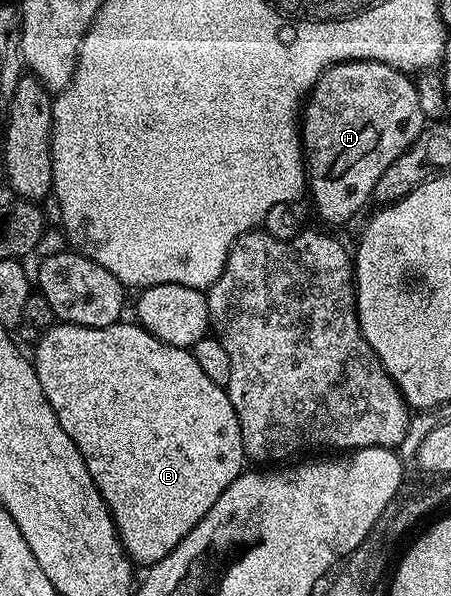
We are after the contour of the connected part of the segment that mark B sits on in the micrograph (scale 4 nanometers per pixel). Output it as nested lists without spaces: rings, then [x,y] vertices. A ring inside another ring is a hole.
[[[56,322],[51,325],[48,332],[42,333],[34,341],[35,356],[33,363],[37,382],[41,382],[41,390],[45,390],[45,398],[49,398],[49,406],[53,406],[53,414],[57,414],[57,422],[61,422],[61,430],[73,438],[77,450],[81,450],[81,458],[85,458],[85,466],[106,502],[107,509],[111,511],[111,517],[115,528],[119,531],[119,541],[123,543],[123,551],[136,565],[150,566],[161,562],[165,554],[169,554],[209,514],[213,502],[225,494],[225,490],[235,479],[240,476],[245,468],[245,453],[243,451],[243,439],[241,438],[241,426],[237,422],[237,414],[233,410],[233,402],[229,402],[227,389],[217,386],[197,366],[197,358],[193,358],[190,350],[169,346],[161,342],[153,334],[149,334],[138,322],[120,322],[110,324],[104,328],[90,328],[89,326],[77,326],[76,324],[64,324]]]

